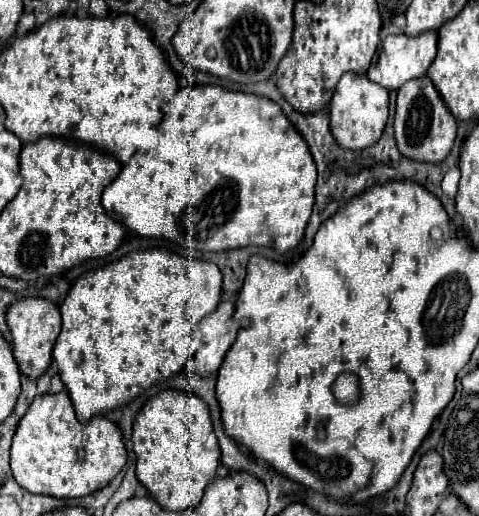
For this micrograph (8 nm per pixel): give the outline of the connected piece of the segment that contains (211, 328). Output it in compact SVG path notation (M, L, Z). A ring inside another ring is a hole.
M225 300L217 310L199 322L199 330L203 334L203 346L193 356L193 368L199 374L217 372L225 352L237 338L237 324L233 320L235 306Z

